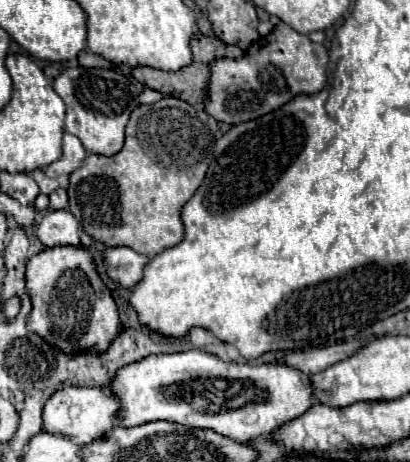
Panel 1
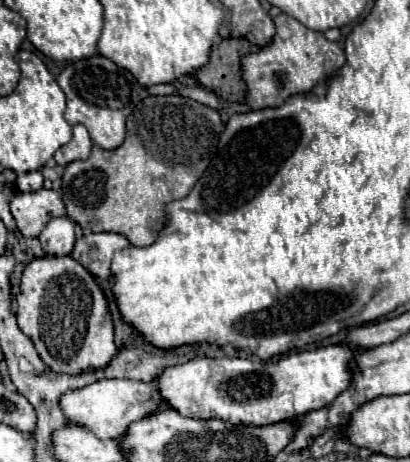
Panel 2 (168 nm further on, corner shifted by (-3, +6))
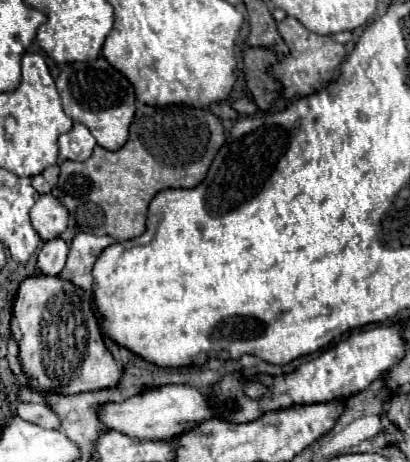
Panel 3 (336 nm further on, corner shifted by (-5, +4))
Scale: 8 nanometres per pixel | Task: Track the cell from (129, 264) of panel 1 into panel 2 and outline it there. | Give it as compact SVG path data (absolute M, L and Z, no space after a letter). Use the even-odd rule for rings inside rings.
M88 233L76 241L70 257L80 261L94 277L108 279L112 255L124 247L130 247L130 243L118 233Z

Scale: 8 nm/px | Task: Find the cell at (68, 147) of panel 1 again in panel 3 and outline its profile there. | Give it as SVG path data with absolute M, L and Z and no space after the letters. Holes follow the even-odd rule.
M74 123L72 131L60 135L58 147L60 147L60 155L58 155L60 161L66 161L66 159L86 161L92 155L92 149L96 147L96 139L92 137L86 125Z

